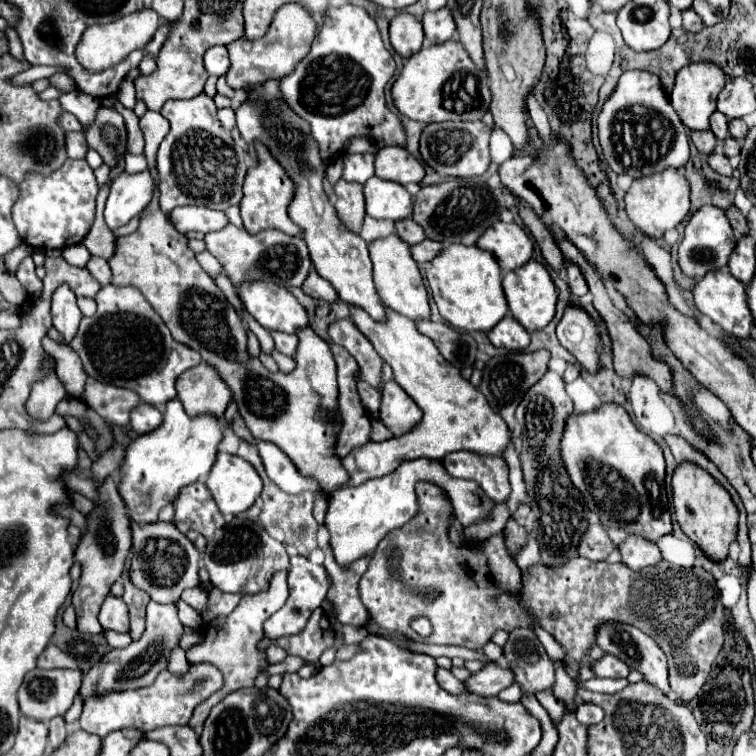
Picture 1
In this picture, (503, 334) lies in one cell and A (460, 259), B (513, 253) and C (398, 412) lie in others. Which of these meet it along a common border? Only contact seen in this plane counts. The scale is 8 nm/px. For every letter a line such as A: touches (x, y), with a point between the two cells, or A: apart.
A: touches (498, 321)
B: apart
C: apart

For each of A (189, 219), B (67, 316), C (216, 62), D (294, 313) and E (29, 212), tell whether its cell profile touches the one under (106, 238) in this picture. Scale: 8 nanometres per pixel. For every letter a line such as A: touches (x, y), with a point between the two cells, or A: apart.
A: apart
B: apart
C: apart
D: apart
E: touches (94, 216)

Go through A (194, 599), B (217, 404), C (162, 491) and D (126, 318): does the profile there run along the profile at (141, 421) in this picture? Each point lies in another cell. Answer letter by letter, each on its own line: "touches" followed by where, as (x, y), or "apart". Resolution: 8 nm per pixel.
A: apart
B: apart
C: touches (155, 428)
D: touches (152, 404)

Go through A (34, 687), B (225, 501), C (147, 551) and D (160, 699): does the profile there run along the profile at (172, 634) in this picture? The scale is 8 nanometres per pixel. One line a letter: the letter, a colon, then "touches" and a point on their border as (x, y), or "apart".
A: touches (80, 683)
B: apart
C: touches (161, 602)
D: touches (126, 690)

